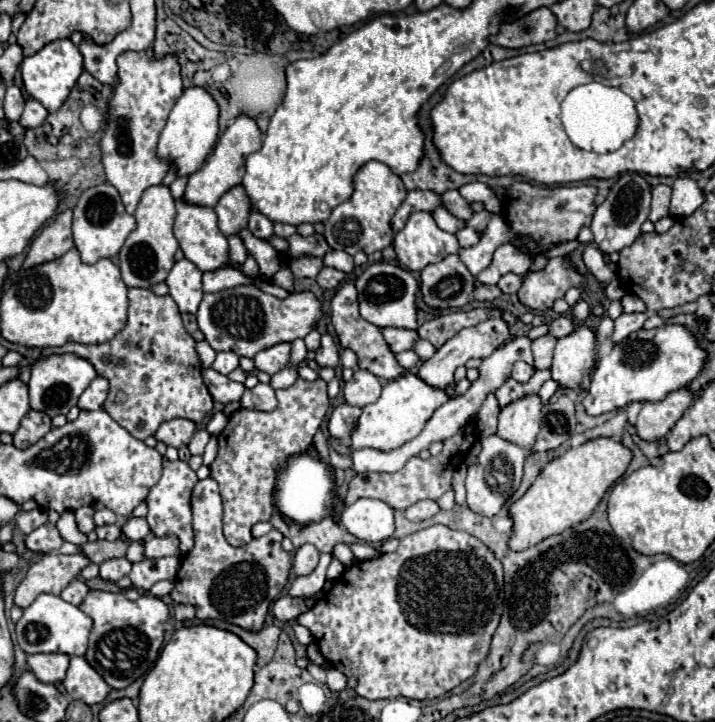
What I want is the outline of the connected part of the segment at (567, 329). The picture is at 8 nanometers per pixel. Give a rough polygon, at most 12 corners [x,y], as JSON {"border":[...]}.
{"border":[[558,316],[550,324],[550,334],[562,338],[574,330],[568,316]]}

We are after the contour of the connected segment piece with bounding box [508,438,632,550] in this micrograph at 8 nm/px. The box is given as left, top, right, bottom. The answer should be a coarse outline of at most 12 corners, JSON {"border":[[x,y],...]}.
{"border":[[594,438],[510,506],[510,550],[588,520],[632,452]]}

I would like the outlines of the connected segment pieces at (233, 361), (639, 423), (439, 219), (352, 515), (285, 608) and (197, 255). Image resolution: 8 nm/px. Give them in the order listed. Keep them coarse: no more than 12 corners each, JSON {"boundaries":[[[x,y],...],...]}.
{"boundaries":[[[218,352],[212,370],[230,374],[238,366],[238,356]],[[686,388],[644,402],[634,424],[648,442],[664,438],[690,404]],[[442,206],[432,212],[438,228],[454,232],[464,224]],[[360,498],[340,524],[358,540],[378,544],[394,532],[394,508]],[[280,596],[272,614],[280,622],[298,618],[306,608],[302,598]],[[176,200],[174,236],[202,272],[226,266],[214,208]]]}

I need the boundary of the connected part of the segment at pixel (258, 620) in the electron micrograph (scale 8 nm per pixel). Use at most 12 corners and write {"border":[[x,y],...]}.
{"border":[[212,478],[172,600],[260,630],[292,568],[276,528],[232,548]]}

